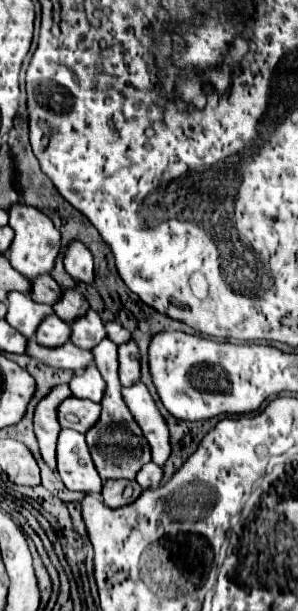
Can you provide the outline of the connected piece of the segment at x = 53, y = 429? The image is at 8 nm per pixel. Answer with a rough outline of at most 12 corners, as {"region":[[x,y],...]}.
{"region":[[55,387],[35,409],[35,435],[43,461],[57,471],[61,425],[57,405],[71,397]]}

